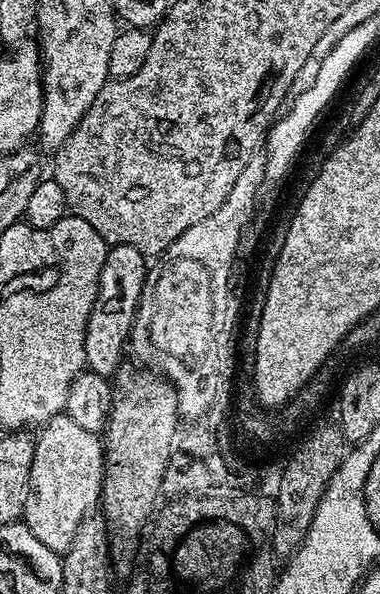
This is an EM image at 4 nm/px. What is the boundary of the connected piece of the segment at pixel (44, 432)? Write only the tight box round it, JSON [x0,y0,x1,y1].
[26,412,106,556]

